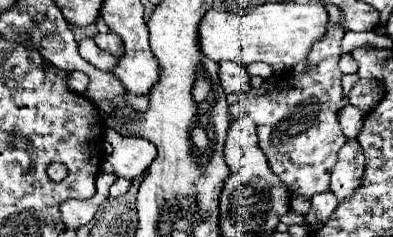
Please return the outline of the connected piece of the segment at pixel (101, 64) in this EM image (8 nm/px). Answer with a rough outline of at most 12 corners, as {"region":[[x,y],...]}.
{"region":[[91,37],[79,41],[79,53],[101,71],[111,71],[119,57],[99,49]]}

